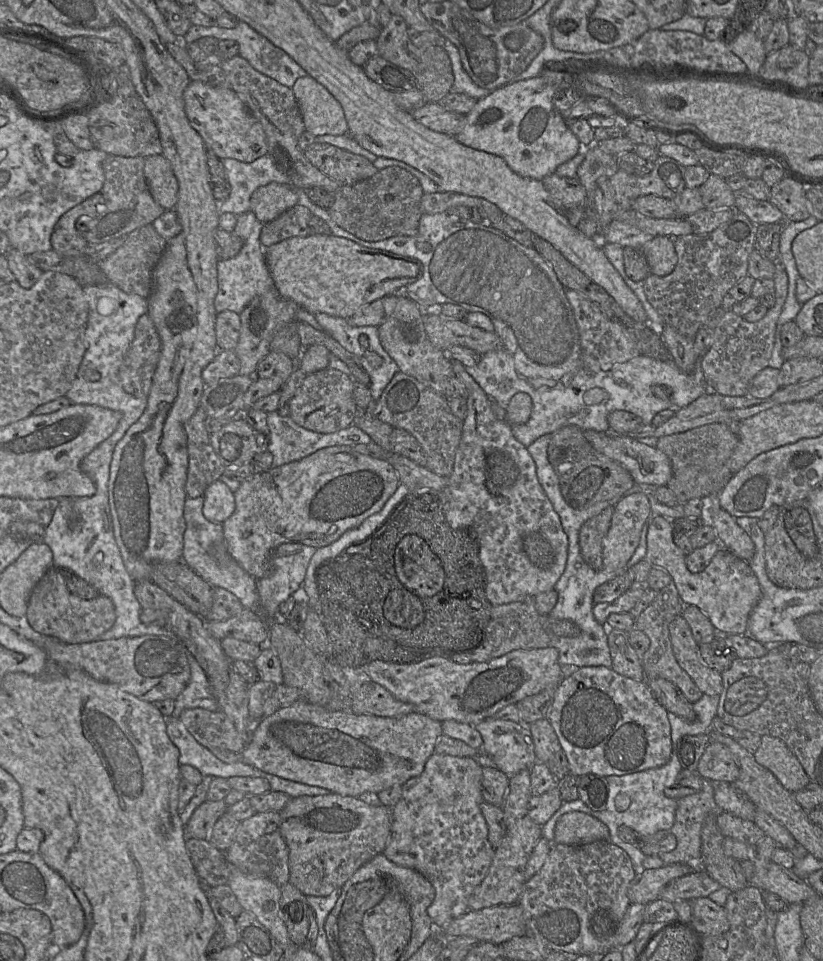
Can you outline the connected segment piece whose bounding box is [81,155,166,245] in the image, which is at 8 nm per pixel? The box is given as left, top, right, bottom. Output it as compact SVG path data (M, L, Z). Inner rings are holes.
M108 155L102 167L105 181L100 193L105 204L100 213L89 221L86 232L81 233L88 245L95 245L118 237L126 237L134 230L152 224L166 210L153 199L145 176L144 163L147 157L123 157Z

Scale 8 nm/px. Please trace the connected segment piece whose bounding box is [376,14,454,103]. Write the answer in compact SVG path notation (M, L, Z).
M393 14L388 24L381 28L379 37L376 39L378 55L410 71L416 80L416 88L424 95L427 102L439 103L451 91L454 82L450 58L441 46L415 46L408 37L407 29L405 20Z

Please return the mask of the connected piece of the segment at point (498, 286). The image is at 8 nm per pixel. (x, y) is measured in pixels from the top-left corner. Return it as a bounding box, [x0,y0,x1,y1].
[299,196,706,448]

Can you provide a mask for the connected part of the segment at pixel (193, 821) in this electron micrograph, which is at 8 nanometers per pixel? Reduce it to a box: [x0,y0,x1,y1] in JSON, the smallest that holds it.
[185,800,227,840]

